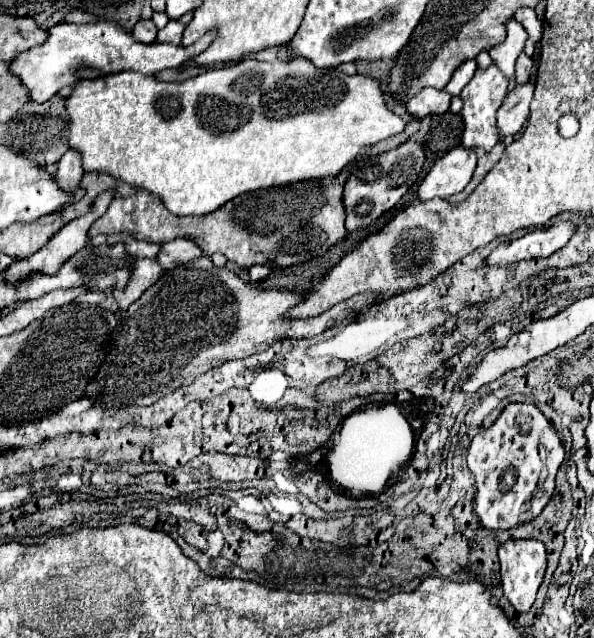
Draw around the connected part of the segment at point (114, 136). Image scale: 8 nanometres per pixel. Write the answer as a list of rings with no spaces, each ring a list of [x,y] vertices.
[[[294,58],[290,62],[260,62],[260,60],[242,60],[234,66],[214,68],[208,72],[202,72],[194,78],[188,78],[184,82],[166,84],[158,82],[154,76],[144,76],[138,72],[120,72],[114,76],[98,78],[94,72],[84,72],[82,80],[74,86],[70,98],[66,100],[66,108],[70,112],[70,134],[68,142],[70,148],[80,150],[84,170],[94,170],[100,174],[108,174],[124,184],[130,184],[132,188],[146,190],[154,196],[158,196],[168,210],[172,210],[174,216],[200,216],[214,212],[218,206],[226,204],[228,200],[244,194],[254,192],[260,188],[272,188],[272,186],[284,186],[294,182],[308,182],[308,180],[324,180],[338,174],[344,166],[348,166],[360,150],[366,146],[374,146],[380,140],[386,140],[394,134],[400,134],[404,130],[404,120],[396,116],[388,106],[382,90],[382,82],[370,74],[356,74],[346,76],[338,70],[320,70],[312,66],[312,62],[306,62],[304,58]]]

